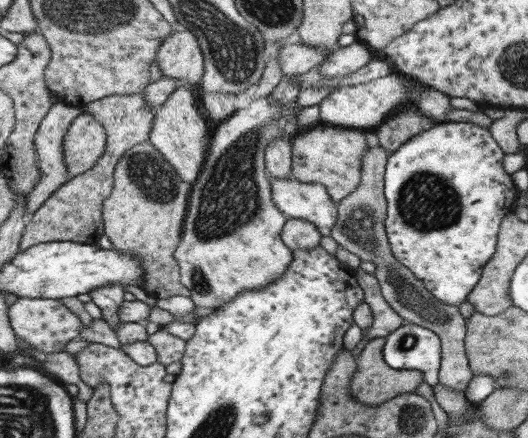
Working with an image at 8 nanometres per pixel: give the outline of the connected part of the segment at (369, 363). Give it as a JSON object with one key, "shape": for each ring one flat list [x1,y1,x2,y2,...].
{"shape":[[374,337,369,340,355,360,356,371,349,378,349,395,365,407,381,405,403,393,413,393,416,387,423,382,423,374,416,369,394,370,386,364,382,358,384,343,384,337]]}

